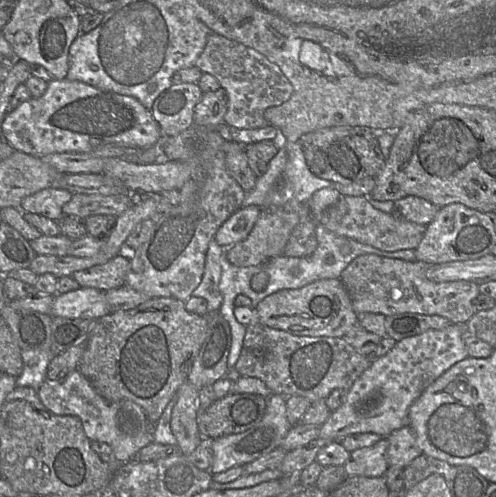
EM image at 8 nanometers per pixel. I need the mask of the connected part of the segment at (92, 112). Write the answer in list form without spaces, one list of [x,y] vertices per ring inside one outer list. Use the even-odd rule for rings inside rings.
[[[52,78],[47,82],[45,93],[39,98],[31,98],[7,113],[2,123],[2,131],[15,151],[35,157],[52,153],[90,153],[107,145],[143,150],[162,142],[163,133],[153,118],[151,111],[136,98],[101,90],[80,81],[66,78]]]

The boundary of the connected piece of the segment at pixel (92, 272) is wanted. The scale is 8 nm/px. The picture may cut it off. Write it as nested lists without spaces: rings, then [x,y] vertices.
[[[121,252],[106,263],[74,272],[71,277],[80,287],[109,291],[125,286],[129,268],[129,253]]]

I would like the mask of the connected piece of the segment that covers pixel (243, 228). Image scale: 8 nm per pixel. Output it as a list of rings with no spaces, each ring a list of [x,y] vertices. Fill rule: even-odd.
[[[255,205],[241,207],[220,226],[214,240],[225,249],[243,241],[251,232],[260,213],[261,209]]]

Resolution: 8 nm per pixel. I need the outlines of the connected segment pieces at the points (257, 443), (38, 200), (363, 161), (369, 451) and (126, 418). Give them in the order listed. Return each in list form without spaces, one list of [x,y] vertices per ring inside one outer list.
[[[271,394],[265,398],[266,410],[260,422],[244,432],[214,439],[212,444],[212,464],[208,470],[212,474],[226,471],[234,466],[246,465],[280,447],[281,442],[293,427],[287,418],[287,397],[280,394]]]
[[[46,188],[25,197],[22,200],[21,206],[30,213],[58,221],[63,215],[63,206],[68,203],[72,197],[73,194],[68,190]]]
[[[333,126],[301,135],[306,164],[317,177],[340,184],[350,184],[364,178],[375,178],[386,158],[382,154],[377,132],[363,126]]]
[[[382,438],[375,444],[356,449],[350,453],[344,468],[348,476],[379,477],[383,476],[389,464],[386,458],[389,441]]]
[[[77,369],[63,379],[45,380],[37,391],[43,405],[52,413],[77,416],[81,420],[85,434],[91,442],[99,441],[109,444],[112,448],[113,457],[118,462],[131,461],[140,449],[154,442],[155,424],[148,420],[140,406],[129,400],[111,402],[104,399]]]

